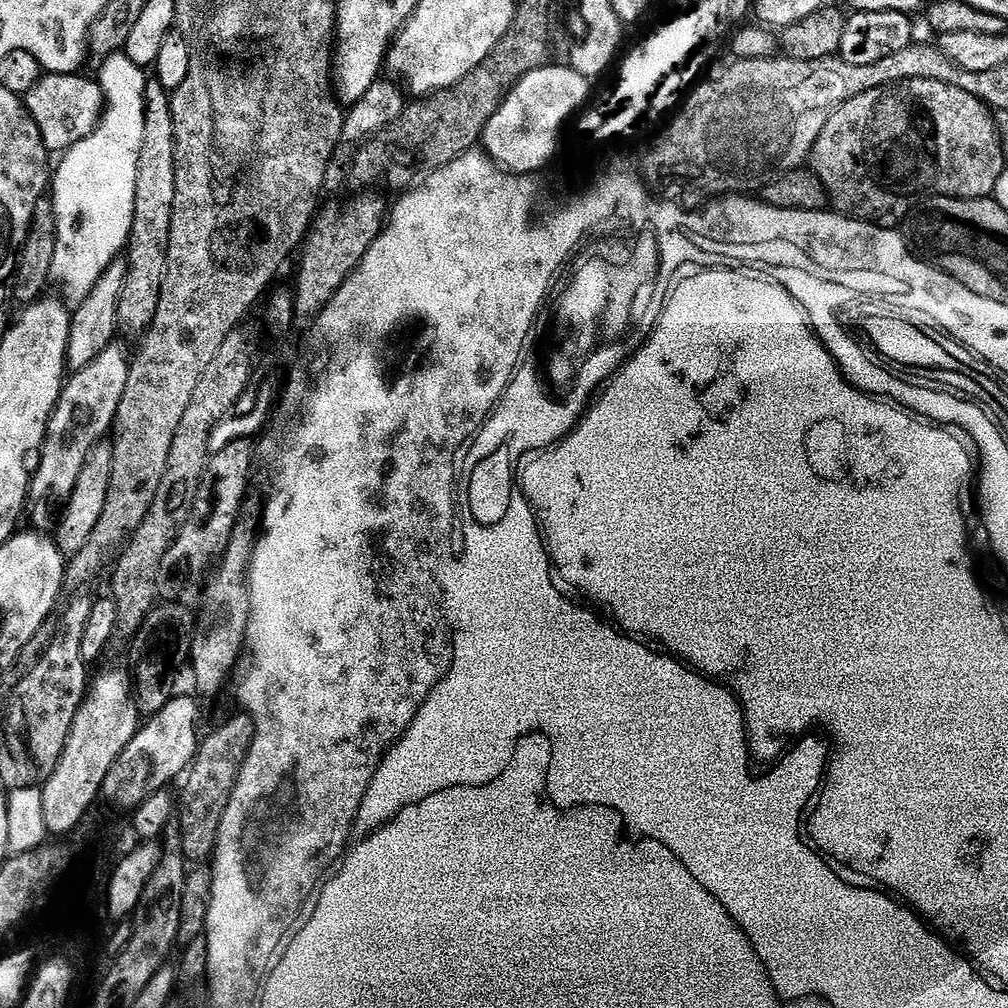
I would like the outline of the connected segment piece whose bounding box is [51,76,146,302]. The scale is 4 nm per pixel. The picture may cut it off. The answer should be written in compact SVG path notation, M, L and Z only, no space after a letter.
M128 76L124 80L124 89L121 90L120 96L124 100L116 100L107 105L106 111L103 114L103 119L97 128L89 134L88 137L82 138L71 149L63 153L60 165L55 165L54 176L60 180L64 180L64 212L62 208L62 218L57 219L56 222L56 249L54 250L54 262L52 263L52 275L51 279L64 280L64 292L63 295L74 300L73 302L80 302L85 296L88 296L93 286L98 283L99 278L107 270L109 264L115 261L120 251L125 251L126 245L129 243L129 236L132 232L132 219L134 218L135 198L136 198L136 183L138 182L139 174L139 154L142 150L143 136L144 136L144 113L145 113L145 99L142 95L142 89L145 87L145 77L140 76Z

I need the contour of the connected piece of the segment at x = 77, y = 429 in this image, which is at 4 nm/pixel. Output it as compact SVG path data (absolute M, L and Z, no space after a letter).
M113 342L87 366L75 369L67 377L64 387L60 389L56 409L48 420L44 445L40 448L40 460L28 481L26 504L38 519L48 520L55 514L56 508L60 510L67 505L89 454L105 439L107 432L109 435L113 431L116 411L126 390L129 363L130 352L128 356L120 342Z

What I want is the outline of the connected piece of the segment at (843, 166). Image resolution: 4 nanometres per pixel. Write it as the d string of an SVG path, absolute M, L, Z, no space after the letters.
M902 80L890 84L884 84L880 88L866 90L854 98L850 98L822 126L816 133L812 144L811 171L824 183L827 188L831 203L841 213L855 216L857 220L865 220L867 224L879 224L881 226L896 226L907 217L908 213L916 207L917 203L925 198L933 196L946 196L948 198L962 198L965 200L984 200L991 197L998 186L998 178L1006 171L1004 164L1004 144L1000 141L1000 132L996 129L997 117L993 109L974 94L968 94L966 90L960 90L958 86L952 86L946 82L937 80Z

